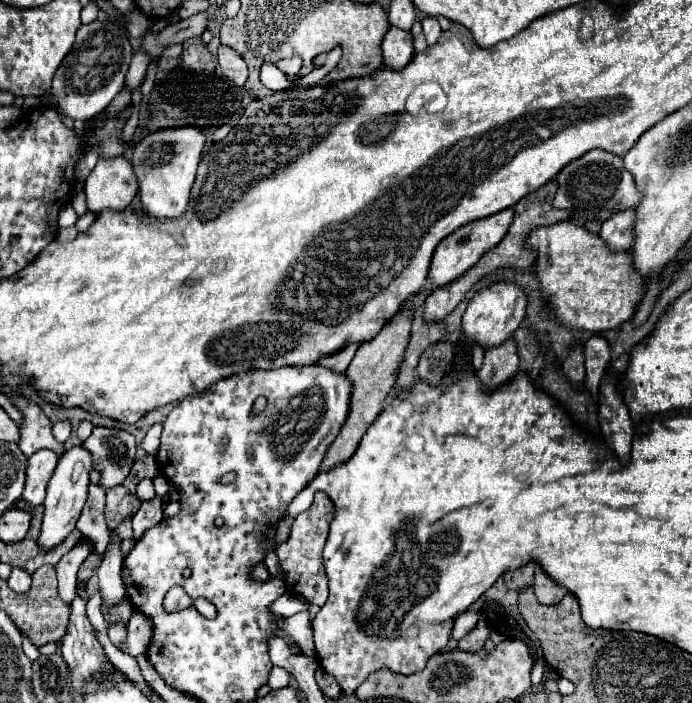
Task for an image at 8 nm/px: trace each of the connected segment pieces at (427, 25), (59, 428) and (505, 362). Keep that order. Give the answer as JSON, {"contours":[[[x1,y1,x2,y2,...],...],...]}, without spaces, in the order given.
{"contours":[[[425,17,423,19,423,35,427,37,427,45,433,45,439,39,441,27,439,27,439,23,437,23,435,17]],[[59,421,59,423,55,423,53,425,53,435,55,435,55,439,57,441,67,441,69,439,69,435,71,435,71,425,69,425,69,421]],[[511,337,507,343,501,343,499,347,485,349,483,365,477,371,477,375,487,389,495,389,509,381,517,371,519,371,517,343]]]}

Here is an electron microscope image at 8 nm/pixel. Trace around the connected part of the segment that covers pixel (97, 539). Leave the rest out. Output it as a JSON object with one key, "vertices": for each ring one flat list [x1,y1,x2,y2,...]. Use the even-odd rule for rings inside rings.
{"vertices":[[91,483,87,503,77,521,77,529,85,539,89,539,89,543,93,545,93,551,99,555,105,551,107,539,109,539,109,527,103,517,103,507,105,507,105,491]]}

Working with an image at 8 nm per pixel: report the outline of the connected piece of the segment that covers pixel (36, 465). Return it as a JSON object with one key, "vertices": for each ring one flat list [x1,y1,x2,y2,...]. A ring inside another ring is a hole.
{"vertices":[[37,451,27,463,27,483,21,499,29,505,41,505,47,493,47,483,57,467,57,457,51,451]]}

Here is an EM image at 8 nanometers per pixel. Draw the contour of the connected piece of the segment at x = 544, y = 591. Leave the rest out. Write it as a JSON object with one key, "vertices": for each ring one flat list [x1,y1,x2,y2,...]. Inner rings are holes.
{"vertices":[[537,565,537,571,535,571,535,585,533,585,533,591,535,591,535,597,541,605,555,605,559,603,563,597,565,597,565,589,555,585,543,571,541,567]]}

